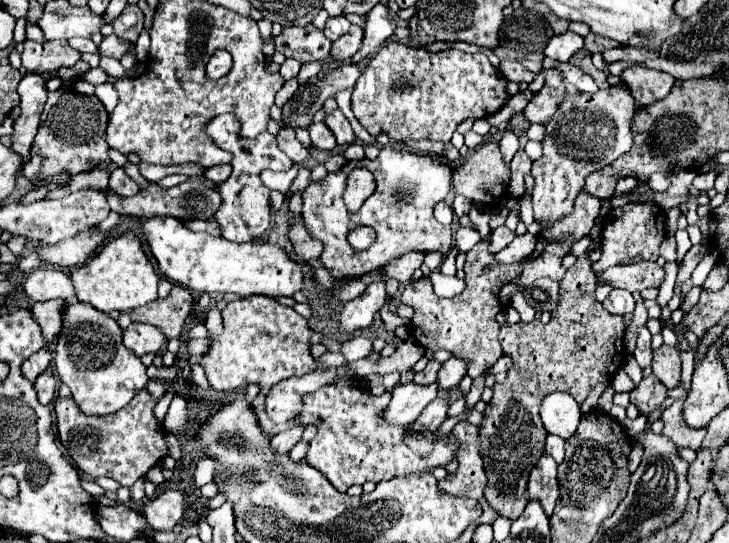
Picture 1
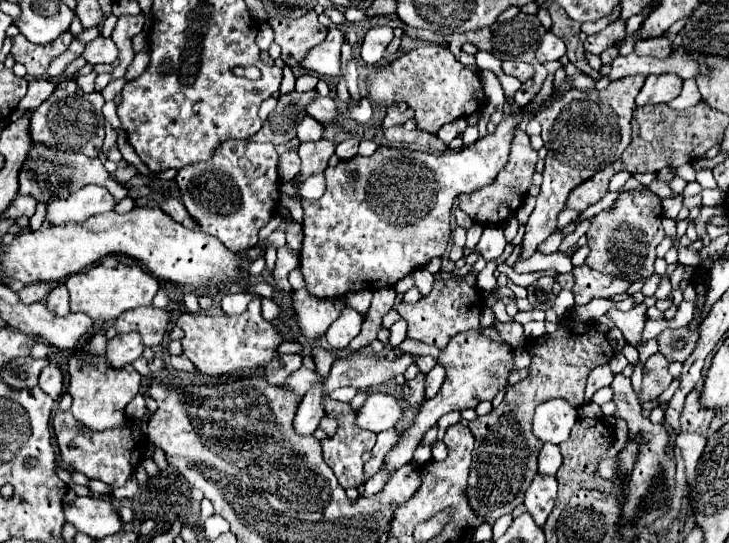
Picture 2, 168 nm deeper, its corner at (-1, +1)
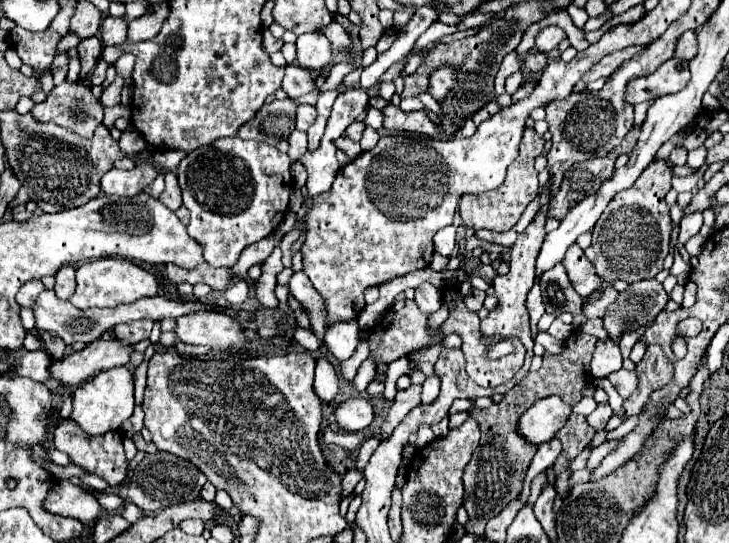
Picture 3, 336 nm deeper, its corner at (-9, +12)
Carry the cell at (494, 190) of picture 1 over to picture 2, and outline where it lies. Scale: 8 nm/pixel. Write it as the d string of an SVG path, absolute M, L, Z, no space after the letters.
M518 129L514 135L514 143L512 143L512 151L510 151L510 163L506 163L506 167L498 173L498 179L494 181L494 185L482 189L482 191L474 191L470 195L460 195L458 197L458 209L462 209L472 221L480 223L480 225L502 225L506 223L516 209L522 205L530 185L532 185L532 175L534 175L534 167L538 161L538 153L530 147L530 139L528 135Z

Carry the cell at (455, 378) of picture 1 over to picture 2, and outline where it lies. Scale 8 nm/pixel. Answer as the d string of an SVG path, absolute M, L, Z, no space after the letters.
M436 365L432 371L426 373L426 385L424 385L424 397L426 399L432 399L440 391L442 379L444 379L444 369L440 365Z

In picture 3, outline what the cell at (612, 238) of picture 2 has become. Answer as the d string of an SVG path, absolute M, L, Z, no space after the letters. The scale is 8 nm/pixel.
M656 160L646 168L646 172L642 172L642 176L638 176L630 190L626 188L626 192L618 192L618 196L610 200L606 212L594 226L592 244L584 250L588 260L596 266L600 278L608 282L638 282L644 278L654 278L662 270L672 232L670 212L664 204L664 196L672 188L670 182L670 168L664 160Z

